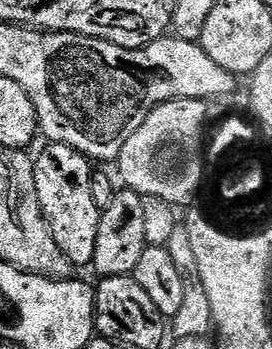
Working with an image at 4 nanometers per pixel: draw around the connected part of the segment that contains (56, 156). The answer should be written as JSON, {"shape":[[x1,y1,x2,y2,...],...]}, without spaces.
{"shape":[[48,142,46,146,47,148,33,159,37,201,41,205,41,213,51,230,53,241,69,259,72,268,90,268,95,261,101,214,101,207,95,204,95,199,91,196,92,160,69,145]]}

